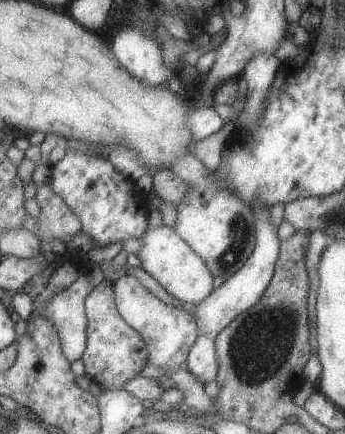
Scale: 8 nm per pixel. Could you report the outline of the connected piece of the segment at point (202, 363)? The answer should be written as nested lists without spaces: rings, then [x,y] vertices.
[[[200,335],[189,351],[187,363],[189,371],[204,384],[216,379],[218,367],[215,341]]]

